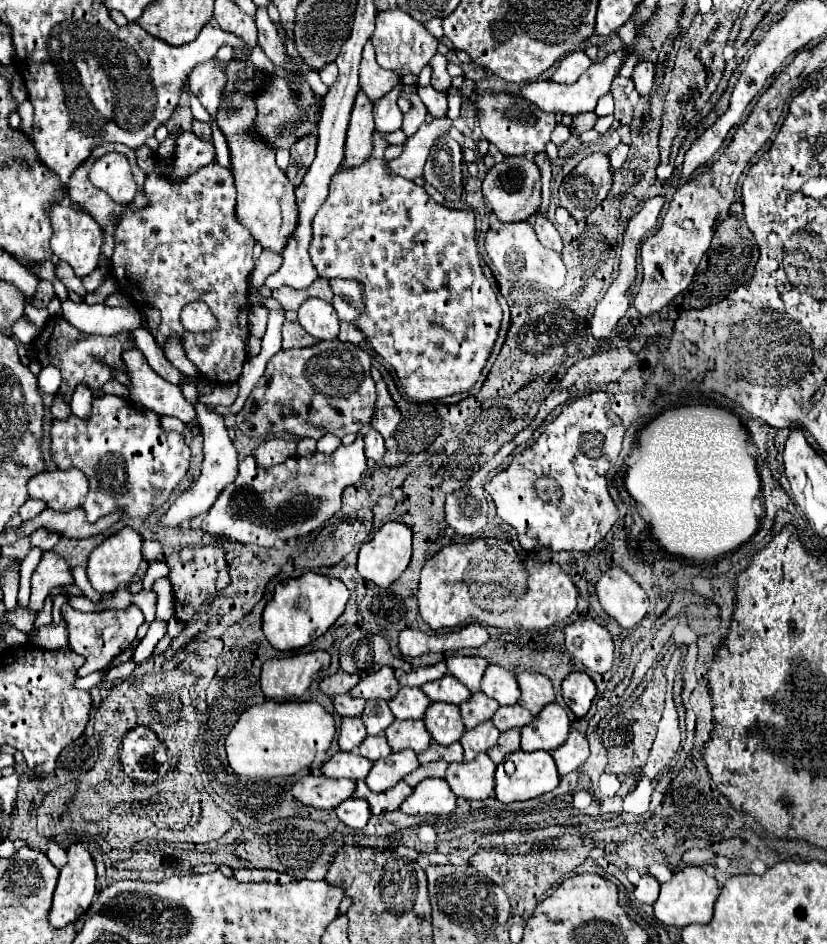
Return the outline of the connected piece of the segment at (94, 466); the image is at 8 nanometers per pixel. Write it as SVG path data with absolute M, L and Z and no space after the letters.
M104 394L94 398L92 412L86 420L70 416L66 420L52 420L50 428L50 456L60 470L80 468L90 484L90 492L84 498L84 512L88 522L96 522L102 516L112 512L122 512L126 518L148 518L154 510L158 510L178 486L178 482L188 472L190 448L184 442L182 434L166 432L160 426L160 416L156 412L138 410L130 400L124 400L114 394Z

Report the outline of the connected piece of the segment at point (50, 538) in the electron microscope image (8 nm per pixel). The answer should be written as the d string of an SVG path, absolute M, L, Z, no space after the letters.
M42 528L42 530L36 530L30 538L32 538L32 546L38 546L42 550L52 550L62 536L56 534L56 532L48 532L48 530Z

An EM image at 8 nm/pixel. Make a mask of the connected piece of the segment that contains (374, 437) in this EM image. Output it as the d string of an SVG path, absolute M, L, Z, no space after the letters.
M368 428L368 430L364 432L364 444L366 444L366 448L364 448L366 458L380 460L380 458L384 456L384 452L386 452L386 448L384 448L384 438L382 438L374 428Z

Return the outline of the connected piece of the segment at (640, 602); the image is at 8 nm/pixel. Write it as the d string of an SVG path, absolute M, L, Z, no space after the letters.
M608 568L600 576L596 594L604 612L626 630L634 628L648 612L646 592L622 568Z

